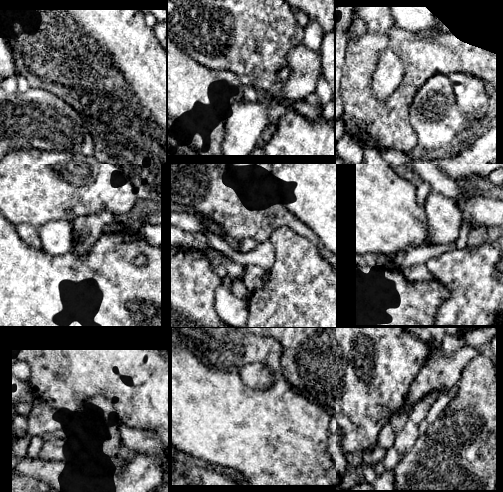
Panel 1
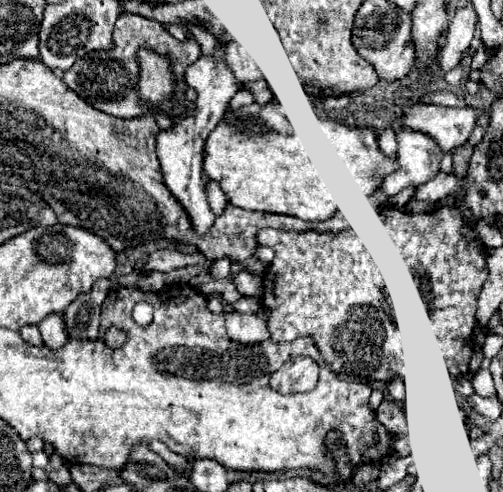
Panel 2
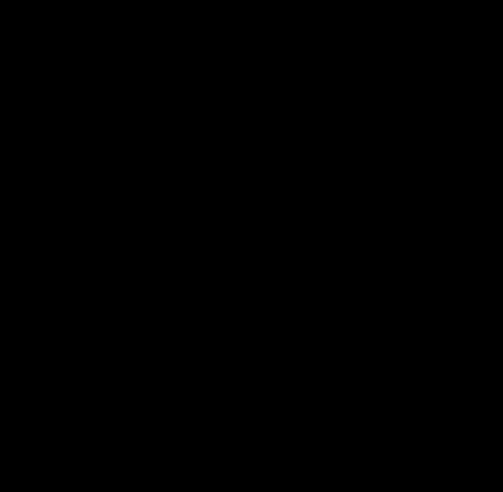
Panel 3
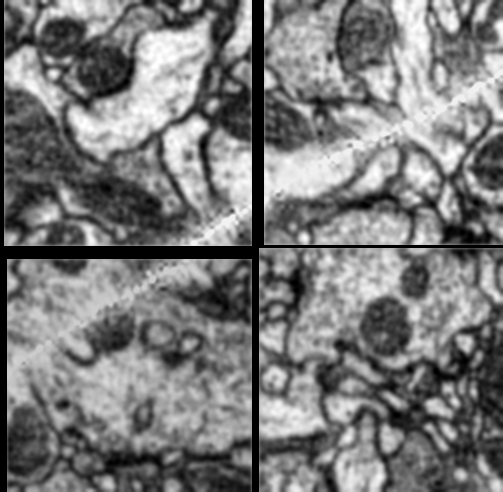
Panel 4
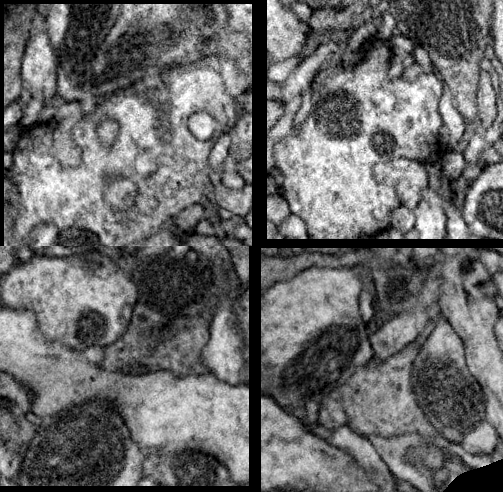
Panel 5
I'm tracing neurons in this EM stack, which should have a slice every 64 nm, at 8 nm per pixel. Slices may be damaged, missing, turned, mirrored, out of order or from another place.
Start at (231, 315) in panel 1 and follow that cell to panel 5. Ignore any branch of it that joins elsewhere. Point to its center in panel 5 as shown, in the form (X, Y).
(218, 153)

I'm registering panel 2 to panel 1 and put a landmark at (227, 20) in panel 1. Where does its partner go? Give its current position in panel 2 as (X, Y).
(127, 66)

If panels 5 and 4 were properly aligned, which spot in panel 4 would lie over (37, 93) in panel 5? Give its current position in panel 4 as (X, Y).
(138, 489)

